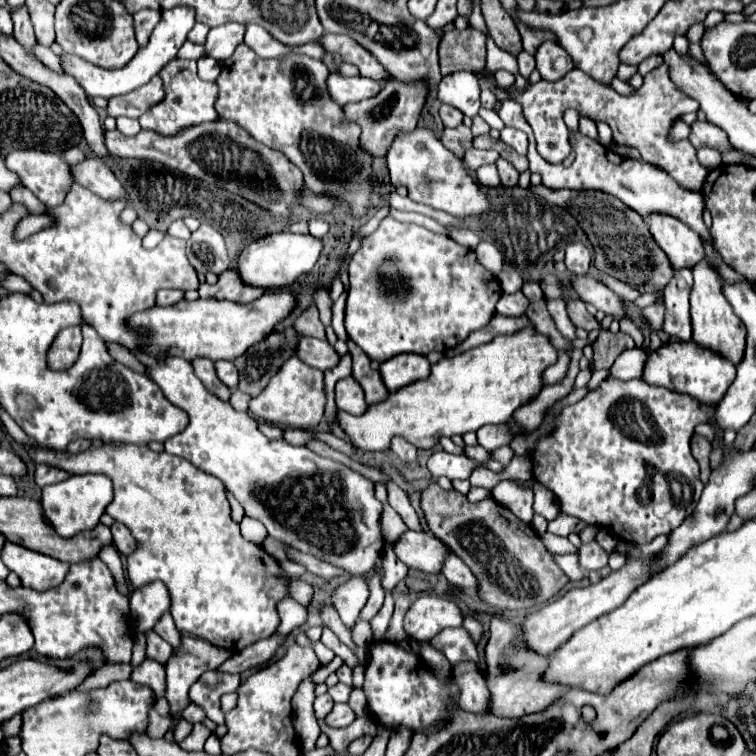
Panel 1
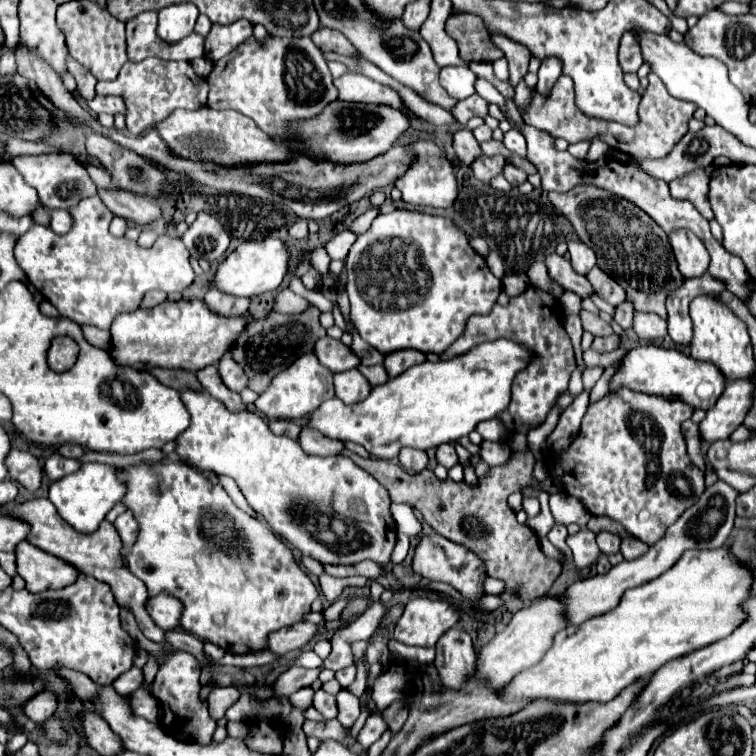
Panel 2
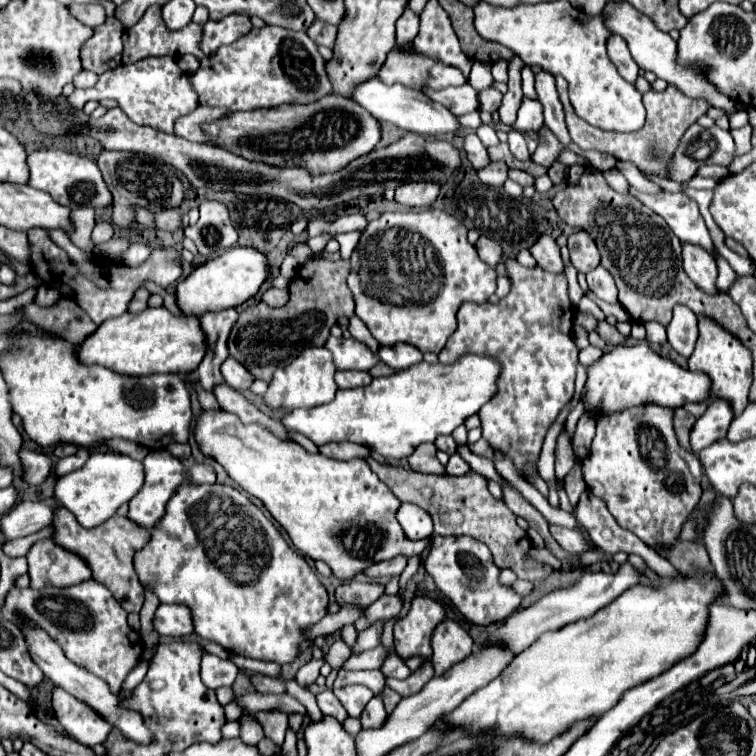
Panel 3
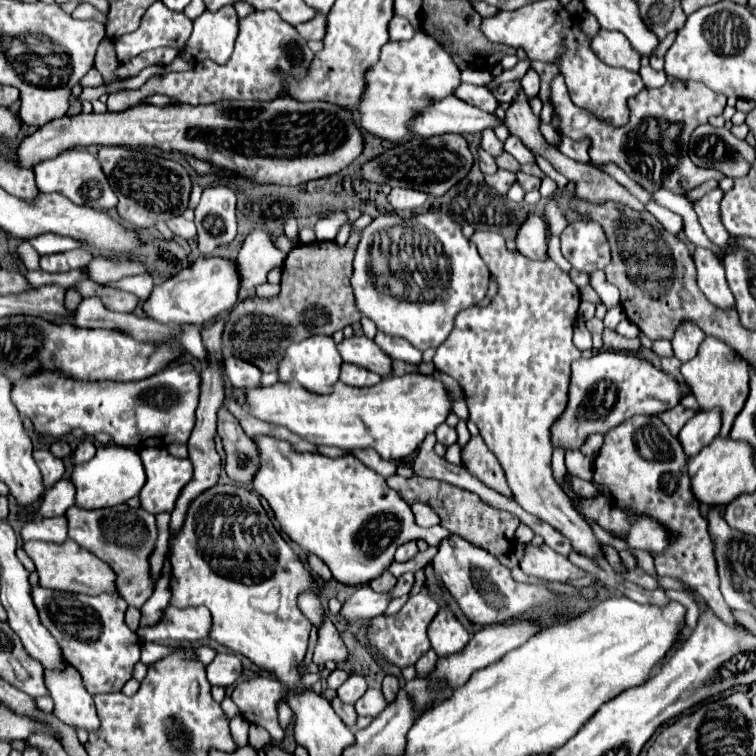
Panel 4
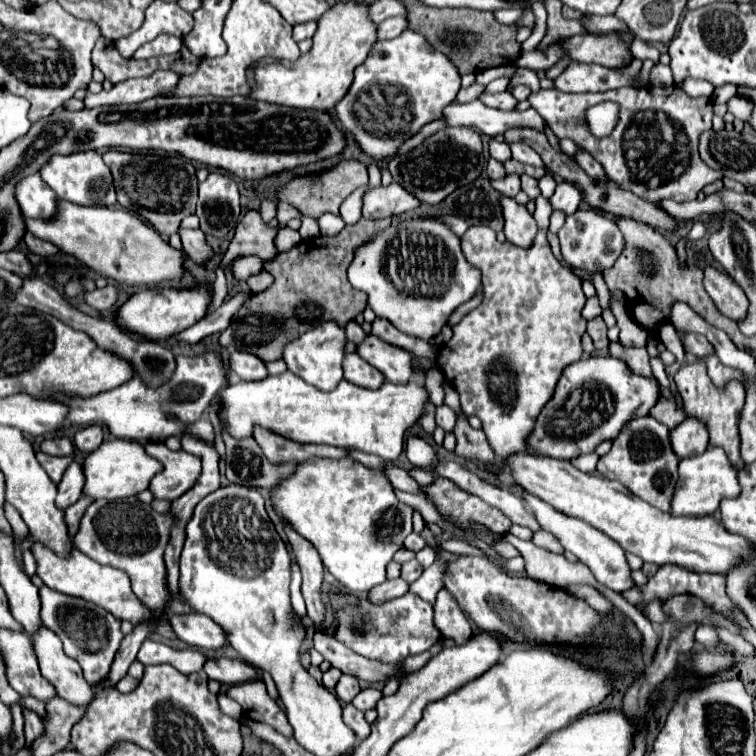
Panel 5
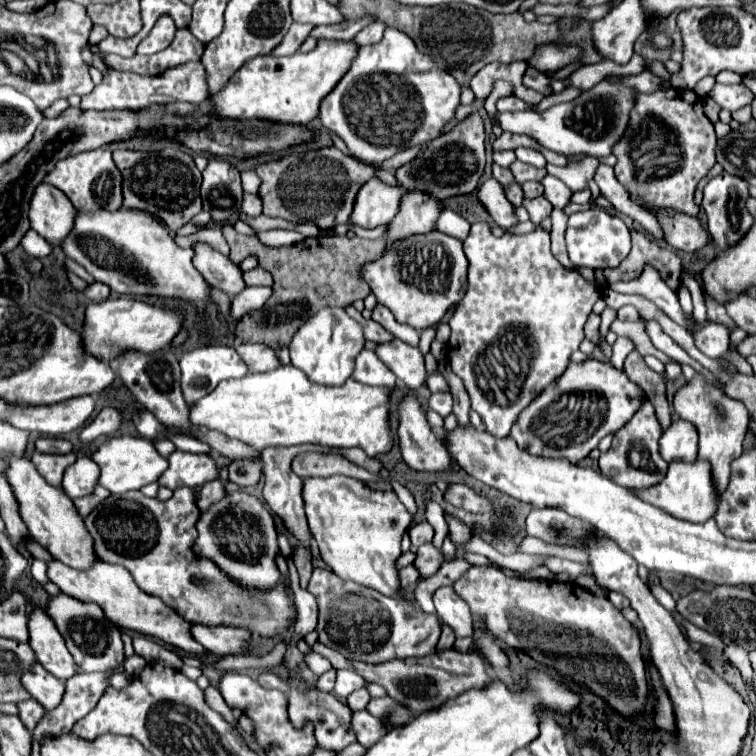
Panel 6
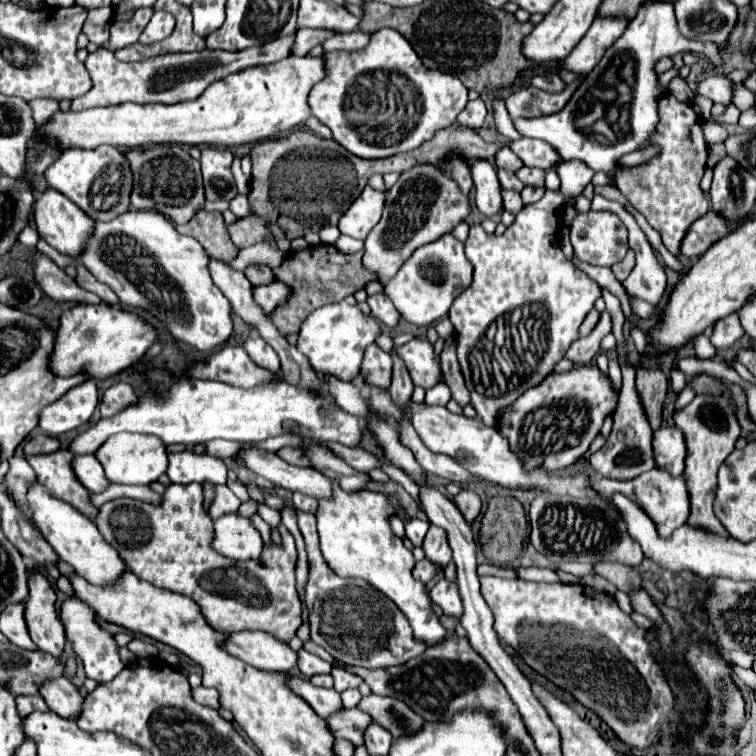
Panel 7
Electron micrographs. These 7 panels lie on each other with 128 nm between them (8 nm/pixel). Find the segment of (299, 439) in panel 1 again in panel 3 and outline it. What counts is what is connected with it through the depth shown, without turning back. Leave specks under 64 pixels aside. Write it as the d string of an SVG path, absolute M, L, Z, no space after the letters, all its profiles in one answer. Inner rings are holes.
M328 442L318 446L318 452L330 458L338 458L338 460L348 460L348 458L366 458L368 456L368 448L362 444L354 444L354 442Z

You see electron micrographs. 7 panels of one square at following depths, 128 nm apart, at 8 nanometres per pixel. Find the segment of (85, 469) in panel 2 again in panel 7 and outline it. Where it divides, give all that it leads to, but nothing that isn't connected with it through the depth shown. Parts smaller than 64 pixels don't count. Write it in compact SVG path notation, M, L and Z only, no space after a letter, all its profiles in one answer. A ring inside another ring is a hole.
M116 434L106 440L94 454L98 462L104 466L106 478L112 484L152 484L156 482L168 468L166 448L160 444L156 436L140 436L140 434Z

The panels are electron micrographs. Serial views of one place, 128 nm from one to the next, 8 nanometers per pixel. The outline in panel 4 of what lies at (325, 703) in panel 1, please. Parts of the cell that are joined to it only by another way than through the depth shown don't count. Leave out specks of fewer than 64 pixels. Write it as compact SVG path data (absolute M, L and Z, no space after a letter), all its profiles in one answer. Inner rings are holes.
M330 698L330 704L332 704L334 712L340 716L340 720L342 720L346 726L354 726L354 724L356 724L356 710L354 710L354 706L344 704L344 702L340 702L338 698Z

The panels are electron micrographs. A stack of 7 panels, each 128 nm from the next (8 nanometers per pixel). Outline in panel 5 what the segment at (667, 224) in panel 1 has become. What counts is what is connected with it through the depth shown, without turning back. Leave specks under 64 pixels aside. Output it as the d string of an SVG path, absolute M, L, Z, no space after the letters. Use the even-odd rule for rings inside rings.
M704 264L704 290L724 316L732 320L744 318L744 312L748 310L748 298L726 272L714 268L712 264Z

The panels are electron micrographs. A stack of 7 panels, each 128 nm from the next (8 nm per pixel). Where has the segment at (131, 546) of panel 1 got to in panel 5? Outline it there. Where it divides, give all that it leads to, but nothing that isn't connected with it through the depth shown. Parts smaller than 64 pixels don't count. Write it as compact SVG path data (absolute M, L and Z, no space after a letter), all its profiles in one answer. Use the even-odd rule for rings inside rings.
M150 442L144 446L146 454L162 462L162 472L158 472L152 480L148 490L158 500L176 500L182 496L192 484L196 482L196 476L200 476L200 458L178 450L168 450L162 442Z

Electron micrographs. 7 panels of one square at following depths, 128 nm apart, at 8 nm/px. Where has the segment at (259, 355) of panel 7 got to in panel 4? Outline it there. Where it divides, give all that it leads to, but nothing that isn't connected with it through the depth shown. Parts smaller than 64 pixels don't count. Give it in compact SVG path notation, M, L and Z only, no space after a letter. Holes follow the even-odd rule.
M228 358L228 360L224 362L224 368L226 368L226 376L228 376L228 380L232 382L234 388L248 390L248 388L256 388L256 386L260 384L262 372L260 372L256 366L246 364L244 360Z

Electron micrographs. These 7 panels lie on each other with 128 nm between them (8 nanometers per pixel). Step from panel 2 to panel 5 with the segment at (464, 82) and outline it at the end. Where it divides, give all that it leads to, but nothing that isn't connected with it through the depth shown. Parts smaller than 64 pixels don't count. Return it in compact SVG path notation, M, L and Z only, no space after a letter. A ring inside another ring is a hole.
M408 30L408 32L404 32L404 36L398 36L396 40L378 40L376 44L374 44L374 48L372 48L372 52L368 54L368 58L366 58L366 62L362 62L358 68L356 68L356 72L354 72L354 84L352 84L352 88L348 90L348 96L344 96L344 100L340 100L340 104L336 104L336 110L334 110L334 118L340 122L340 126L344 128L344 132L348 132L348 134L354 134L356 136L356 140L358 140L358 144L360 144L360 148L370 156L370 158L374 158L374 160L382 160L382 158L388 158L388 156L394 156L396 154L396 150L402 146L402 142L406 140L406 138L410 138L410 136L414 136L424 124L428 124L428 122L432 122L432 120L438 120L440 118L440 112L442 112L442 108L444 108L444 104L448 104L448 102L452 102L454 98L456 98L456 94L458 94L458 90L460 90L460 74L458 74L458 68L442 54L442 52L438 52L438 50L434 50L430 44L428 44L428 40L422 36L422 34L418 34L418 32L412 32L412 30ZM388 86L392 86L394 90L392 92L400 92L400 94L406 94L406 98L408 98L408 102L406 102L406 106L408 106L408 110L410 110L410 122L406 122L406 114L400 114L402 110L406 112L406 106L390 106L390 92L386 94L384 90L378 90L376 92L376 88L388 88Z

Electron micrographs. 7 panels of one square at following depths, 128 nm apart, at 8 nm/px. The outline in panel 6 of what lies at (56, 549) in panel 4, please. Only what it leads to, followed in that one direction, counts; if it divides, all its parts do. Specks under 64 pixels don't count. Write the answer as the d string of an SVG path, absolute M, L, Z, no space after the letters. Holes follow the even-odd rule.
M52 560L48 564L48 580L54 582L60 588L60 592L64 592L76 600L100 604L104 614L110 616L110 620L120 628L134 630L138 634L144 632L146 636L156 636L170 646L182 648L184 652L206 654L204 648L200 648L200 644L196 644L196 640L192 640L192 636L188 636L188 622L180 620L180 616L176 616L176 612L168 612L168 608L164 608L164 604L160 604L160 600L156 600L154 596L144 596L144 592L140 592L140 588L136 588L136 582L132 580L132 576L126 568L96 562L88 570L74 570L74 568L68 568L66 564L60 564L58 560Z

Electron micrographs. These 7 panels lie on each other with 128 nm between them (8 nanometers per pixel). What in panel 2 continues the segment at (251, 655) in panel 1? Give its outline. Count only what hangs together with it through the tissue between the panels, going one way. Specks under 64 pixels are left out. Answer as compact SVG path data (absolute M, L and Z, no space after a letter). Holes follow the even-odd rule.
M296 622L294 626L288 628L280 628L278 632L270 632L268 634L268 646L266 650L282 656L290 650L298 650L304 648L304 644L308 644L310 640L314 640L318 634L318 626L310 624L310 622Z

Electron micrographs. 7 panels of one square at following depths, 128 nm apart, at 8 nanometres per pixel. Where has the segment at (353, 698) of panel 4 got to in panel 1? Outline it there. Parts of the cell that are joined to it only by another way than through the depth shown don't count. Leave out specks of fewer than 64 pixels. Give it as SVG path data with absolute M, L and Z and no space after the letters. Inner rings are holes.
M334 704L332 712L326 716L326 724L330 728L346 728L354 722L354 718L356 716L348 704Z

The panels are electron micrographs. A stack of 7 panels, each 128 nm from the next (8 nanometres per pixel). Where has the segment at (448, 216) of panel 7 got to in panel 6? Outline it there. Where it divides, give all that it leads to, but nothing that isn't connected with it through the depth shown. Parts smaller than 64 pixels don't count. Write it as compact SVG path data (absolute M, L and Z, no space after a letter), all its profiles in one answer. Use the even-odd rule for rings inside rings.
M404 192L404 204L386 230L388 242L402 236L430 232L438 220L440 210L442 206L438 204L438 200L432 200L432 196L424 192Z

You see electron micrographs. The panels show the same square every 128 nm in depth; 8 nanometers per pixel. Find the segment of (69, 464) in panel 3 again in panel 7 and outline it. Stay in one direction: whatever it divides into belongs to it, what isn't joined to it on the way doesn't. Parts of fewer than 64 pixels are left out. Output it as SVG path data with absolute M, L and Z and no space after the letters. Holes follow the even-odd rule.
M116 384L104 392L104 398L100 404L100 414L102 414L102 418L112 418L112 416L120 414L122 410L136 406L136 404L138 404L138 396L134 394L132 386Z

